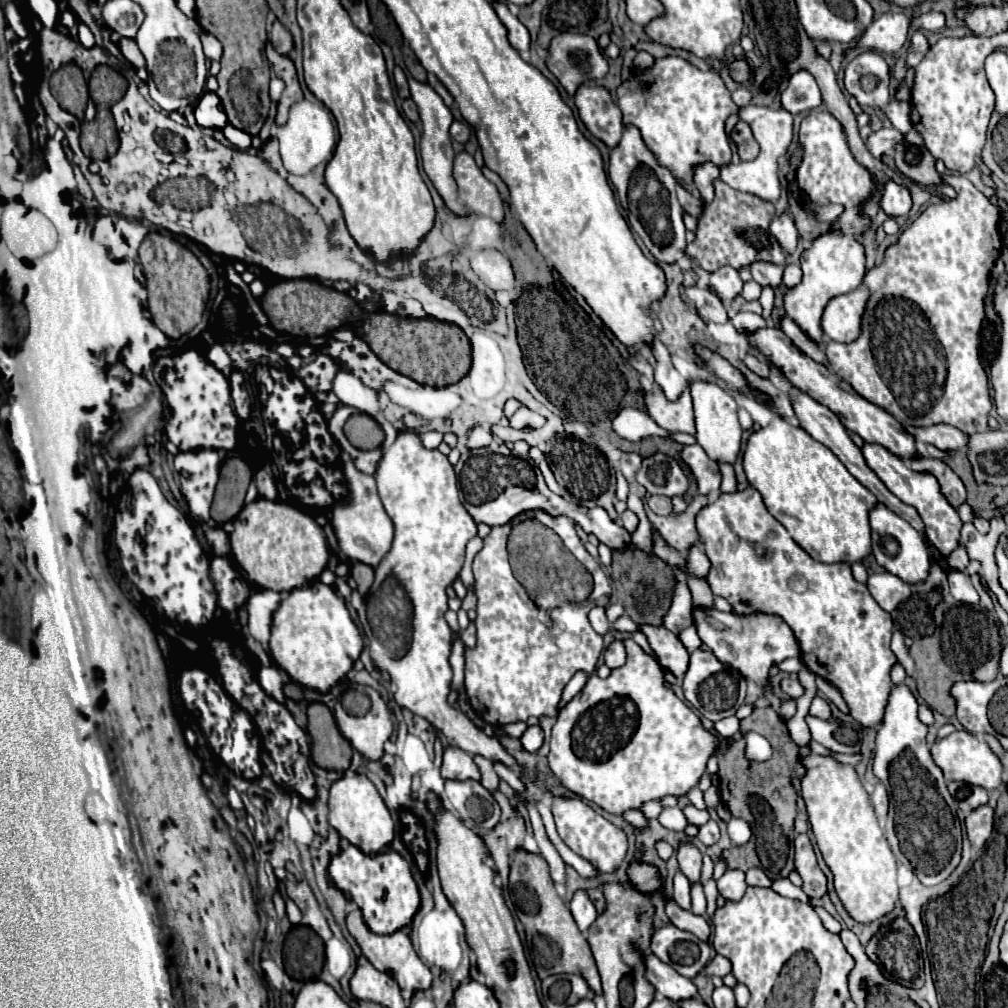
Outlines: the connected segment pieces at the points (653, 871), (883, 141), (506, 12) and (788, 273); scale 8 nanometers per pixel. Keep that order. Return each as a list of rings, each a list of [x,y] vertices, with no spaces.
[[[632,861],[632,863],[630,863],[630,869],[628,869],[628,875],[630,875],[632,885],[634,885],[640,893],[650,893],[650,895],[664,893],[658,867],[654,867],[654,865],[650,865],[650,863]]]
[[[888,127],[888,129],[880,129],[876,133],[870,133],[864,143],[866,143],[868,151],[874,157],[882,157],[884,153],[890,153],[900,139],[902,139],[902,133],[892,129],[892,127]]]
[[[494,3],[494,9],[500,17],[500,21],[506,25],[508,29],[508,41],[512,43],[512,47],[516,51],[530,51],[530,33],[528,29],[510,13],[510,9],[506,7],[506,3]]]
[[[786,265],[784,267],[784,285],[788,289],[794,289],[794,285],[798,285],[802,281],[802,271],[800,265]]]

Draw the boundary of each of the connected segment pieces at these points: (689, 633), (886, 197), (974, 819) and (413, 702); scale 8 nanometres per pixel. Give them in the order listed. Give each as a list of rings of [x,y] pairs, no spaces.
[[[691,625],[690,627],[684,629],[678,637],[680,641],[682,641],[682,644],[686,647],[689,654],[702,645],[702,641],[698,637],[695,625]]]
[[[888,181],[888,183],[884,185],[884,191],[882,191],[880,207],[882,207],[884,213],[890,215],[890,217],[908,215],[910,207],[912,207],[912,199],[910,199],[908,187],[906,187],[906,185],[900,185],[900,183],[896,183],[896,181]]]
[[[982,805],[966,817],[968,841],[976,847],[982,847],[988,841],[992,827],[994,827],[994,811],[990,805]]]
[[[402,433],[384,453],[376,483],[382,505],[394,523],[394,543],[384,561],[374,569],[376,581],[370,593],[380,591],[372,599],[366,597],[368,623],[374,631],[365,632],[372,662],[375,660],[378,669],[390,673],[392,693],[400,707],[428,719],[462,751],[500,761],[522,775],[522,765],[514,761],[496,737],[484,735],[460,709],[450,707],[446,701],[452,681],[448,663],[452,629],[444,619],[444,611],[448,609],[446,587],[458,577],[464,565],[466,543],[476,535],[476,523],[460,503],[454,469],[438,449],[424,449],[418,445],[416,435]]]

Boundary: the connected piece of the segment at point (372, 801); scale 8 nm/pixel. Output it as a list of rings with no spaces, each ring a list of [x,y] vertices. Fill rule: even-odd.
[[[354,775],[354,777],[340,777],[330,787],[330,825],[348,839],[354,847],[358,847],[364,853],[378,853],[386,845],[392,843],[396,834],[396,822],[390,810],[384,805],[382,797],[378,795],[374,783],[366,775]]]

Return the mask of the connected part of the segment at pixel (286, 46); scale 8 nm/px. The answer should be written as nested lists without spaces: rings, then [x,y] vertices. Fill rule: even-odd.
[[[274,21],[274,27],[272,27],[272,43],[274,43],[276,51],[282,53],[282,55],[288,55],[290,49],[292,49],[292,37],[280,25],[280,21]]]

